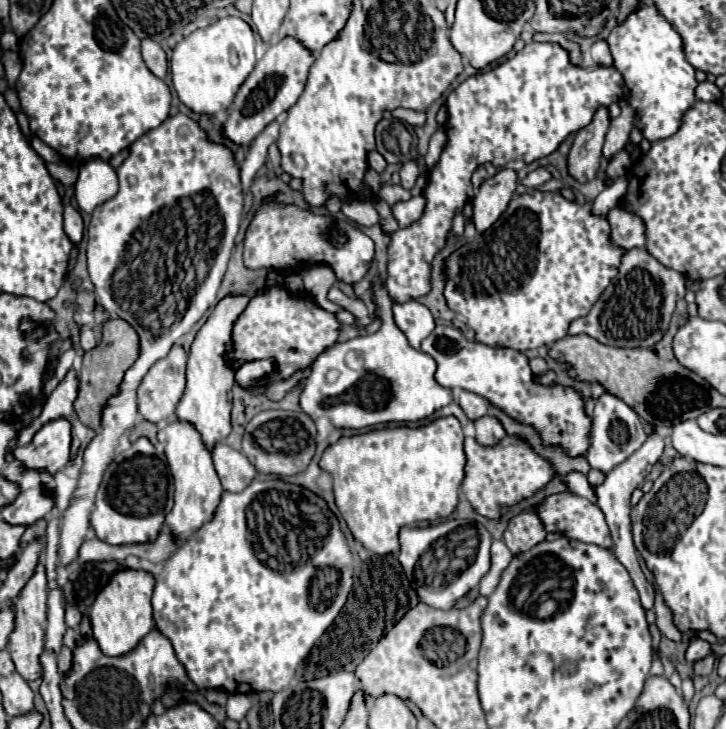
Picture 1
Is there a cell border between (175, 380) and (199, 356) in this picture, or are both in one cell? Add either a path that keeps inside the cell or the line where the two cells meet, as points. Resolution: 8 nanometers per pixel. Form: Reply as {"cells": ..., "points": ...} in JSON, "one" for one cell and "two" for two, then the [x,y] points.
{"cells":"two","points":[[175,418],[176,407],[179,405],[179,402],[181,401],[181,398],[183,397],[186,388],[186,363],[188,360],[188,354]]}

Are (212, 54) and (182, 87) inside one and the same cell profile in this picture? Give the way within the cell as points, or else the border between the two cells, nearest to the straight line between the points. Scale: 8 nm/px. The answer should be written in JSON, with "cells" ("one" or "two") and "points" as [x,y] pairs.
{"cells":"one","points":[[196,61]]}

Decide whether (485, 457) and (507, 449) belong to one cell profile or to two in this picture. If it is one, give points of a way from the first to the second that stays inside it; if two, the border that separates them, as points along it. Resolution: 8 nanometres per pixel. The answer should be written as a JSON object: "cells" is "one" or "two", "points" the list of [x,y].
{"cells":"one","points":[[496,454]]}

